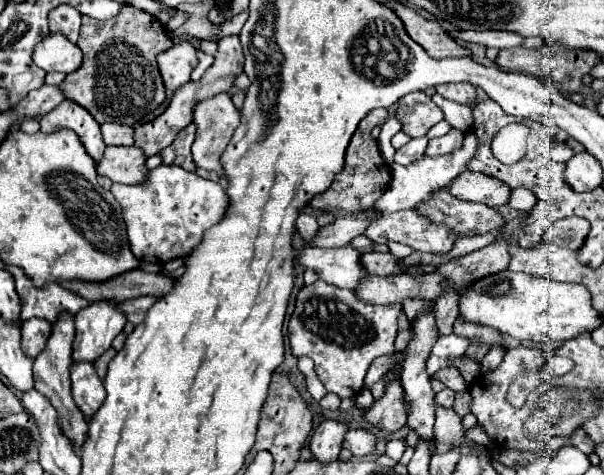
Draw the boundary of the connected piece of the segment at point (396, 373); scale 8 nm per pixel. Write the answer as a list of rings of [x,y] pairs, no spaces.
[[[395,363],[387,371],[387,389],[381,399],[377,399],[365,413],[365,419],[387,433],[401,429],[407,423],[407,405],[403,403],[403,387],[401,387],[401,365]]]

